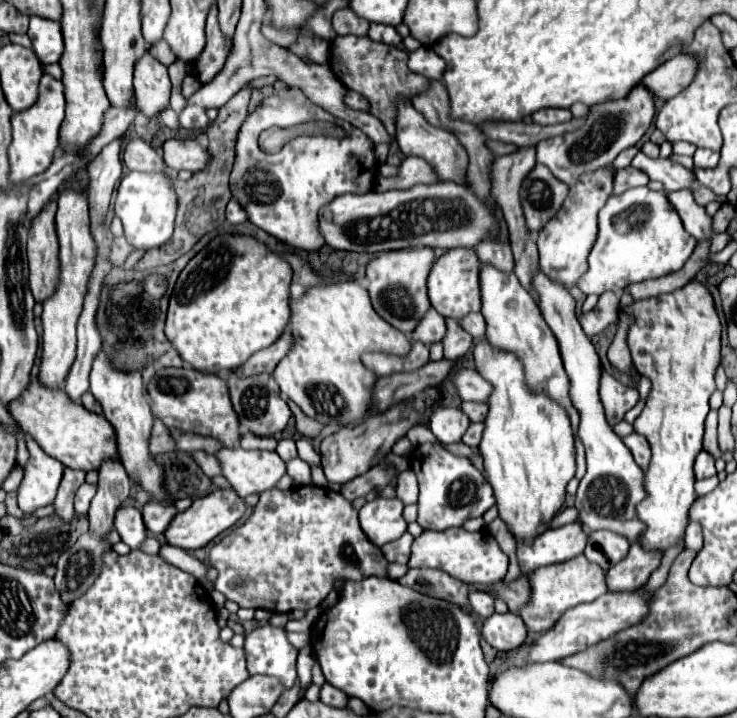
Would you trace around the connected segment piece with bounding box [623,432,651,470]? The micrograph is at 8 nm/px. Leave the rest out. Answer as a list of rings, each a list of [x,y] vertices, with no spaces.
[[[637,432],[625,436],[623,442],[625,442],[625,446],[631,450],[631,454],[633,454],[637,466],[639,466],[641,470],[647,470],[647,464],[649,464],[649,460],[651,460],[649,442],[645,442],[645,438],[643,438],[641,434],[637,434]]]

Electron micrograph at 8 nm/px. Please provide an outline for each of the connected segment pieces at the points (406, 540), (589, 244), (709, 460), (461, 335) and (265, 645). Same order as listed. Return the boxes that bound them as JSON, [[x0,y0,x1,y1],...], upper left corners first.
[[381,532,413,564],[537,166,613,288],[695,452,715,480],[443,320,473,360],[245,624,297,690]]

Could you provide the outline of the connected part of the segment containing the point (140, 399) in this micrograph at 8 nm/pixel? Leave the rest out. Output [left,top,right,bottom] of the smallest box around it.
[89,350,167,500]

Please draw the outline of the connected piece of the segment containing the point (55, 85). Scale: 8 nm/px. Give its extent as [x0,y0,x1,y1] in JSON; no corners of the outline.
[9,74,65,184]

